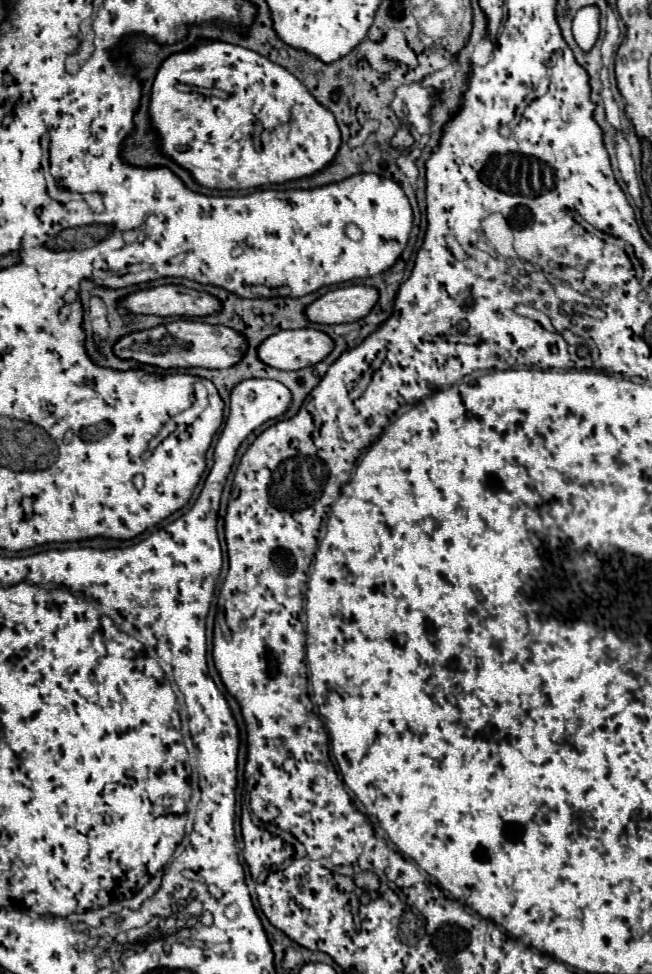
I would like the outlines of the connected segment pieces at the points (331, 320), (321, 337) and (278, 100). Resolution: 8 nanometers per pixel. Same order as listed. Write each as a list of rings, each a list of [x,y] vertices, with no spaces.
[[[342,286],[342,288],[334,288],[328,294],[320,296],[318,300],[314,300],[308,308],[306,308],[306,316],[312,322],[318,324],[344,324],[344,322],[356,322],[360,318],[364,318],[372,306],[378,302],[378,290],[372,286]]]
[[[280,330],[262,342],[258,356],[268,366],[280,370],[300,370],[322,362],[332,348],[332,338],[320,330]]]
[[[200,40],[194,50],[172,54],[158,70],[158,76],[152,86],[152,100],[150,100],[150,116],[152,124],[162,136],[162,150],[174,158],[182,168],[190,170],[198,184],[206,188],[218,188],[218,190],[248,190],[248,188],[260,188],[268,184],[282,184],[288,180],[298,180],[304,176],[312,176],[312,172],[320,172],[324,164],[332,162],[332,156],[336,156],[340,148],[340,128],[336,124],[336,118],[332,112],[328,112],[322,104],[316,104],[316,98],[304,88],[304,84],[294,78],[286,68],[280,68],[278,64],[272,64],[268,58],[246,50],[242,46],[232,46],[226,42],[204,42]]]

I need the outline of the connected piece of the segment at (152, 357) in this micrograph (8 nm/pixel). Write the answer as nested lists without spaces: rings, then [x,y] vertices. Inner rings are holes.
[[[176,320],[150,330],[130,332],[116,342],[114,352],[120,358],[134,358],[138,362],[160,368],[230,368],[240,362],[244,348],[248,348],[248,340],[244,340],[240,332],[228,326],[212,326],[196,320]]]

